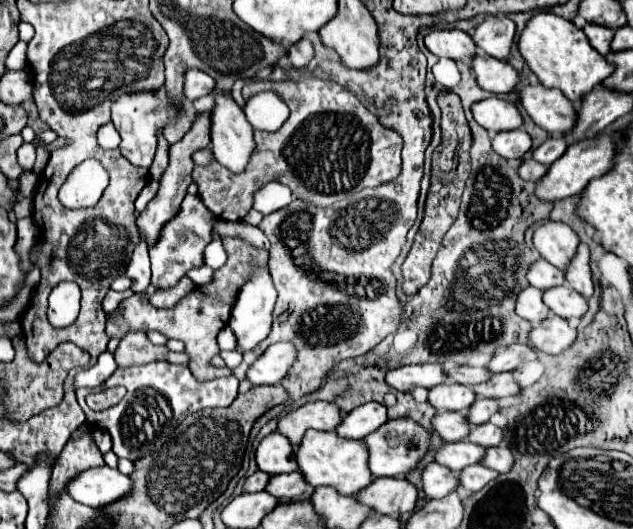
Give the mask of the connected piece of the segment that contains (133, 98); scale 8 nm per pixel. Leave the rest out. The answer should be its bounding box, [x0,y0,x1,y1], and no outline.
[112,91,168,169]

